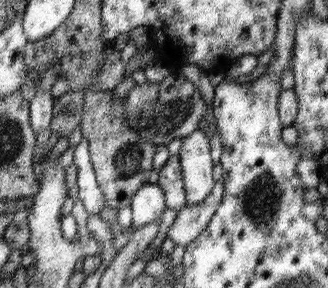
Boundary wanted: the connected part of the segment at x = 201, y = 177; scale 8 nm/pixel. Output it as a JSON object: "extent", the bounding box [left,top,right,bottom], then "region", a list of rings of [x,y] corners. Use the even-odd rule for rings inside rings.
{"extent":[178,129,214,205],"region":[[[202,129],[182,138],[178,150],[180,168],[183,170],[183,184],[186,186],[187,205],[202,204],[211,194],[214,184],[212,168],[214,161],[210,156],[210,144]]]}

